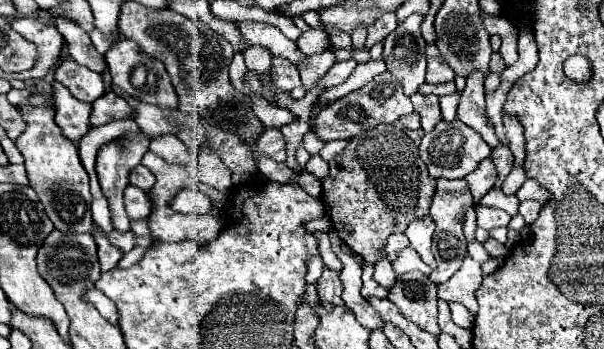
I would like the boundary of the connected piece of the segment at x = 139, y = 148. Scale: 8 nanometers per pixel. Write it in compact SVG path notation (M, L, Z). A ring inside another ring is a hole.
M136 134L136 136L126 136L124 140L118 140L118 142L110 142L106 144L106 148L102 148L102 152L98 154L98 160L96 160L96 172L98 172L98 178L100 178L100 186L102 186L102 192L108 200L108 206L110 206L110 216L112 216L112 226L114 230L118 232L128 232L130 230L130 220L126 216L126 210L124 210L124 188L128 186L128 174L134 166L140 164L142 156L148 152L148 140L146 136Z

